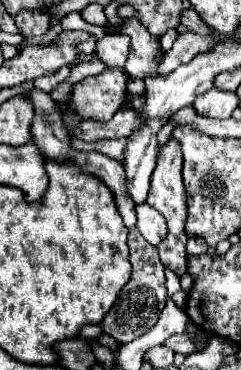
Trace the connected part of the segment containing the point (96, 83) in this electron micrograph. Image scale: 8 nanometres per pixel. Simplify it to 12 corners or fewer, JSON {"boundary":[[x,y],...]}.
{"boundary":[[124,69],[74,85],[66,111],[112,119],[126,101]]}

